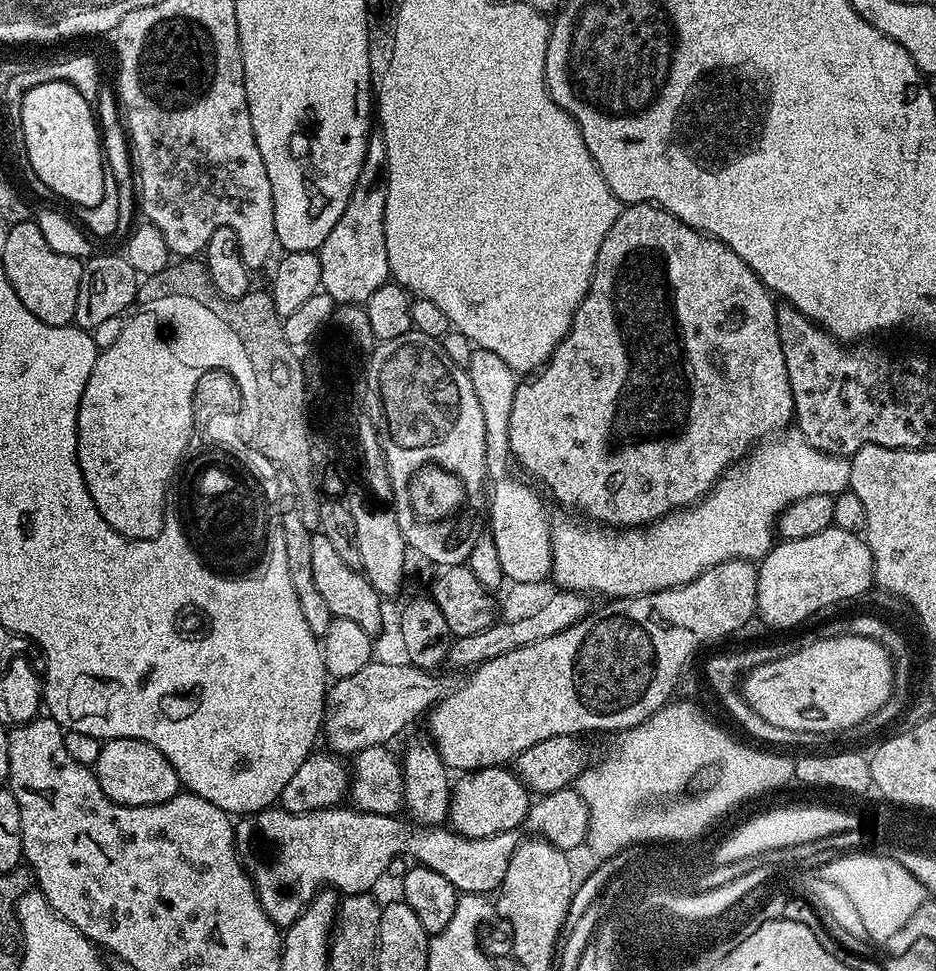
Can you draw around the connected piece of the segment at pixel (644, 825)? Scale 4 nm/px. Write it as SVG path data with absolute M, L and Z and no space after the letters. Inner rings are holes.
M678 700L665 704L646 722L619 733L613 739L616 741L613 742L608 757L597 764L595 761L576 779L576 793L584 799L588 807L588 836L593 843L592 852L603 853L627 840L639 839L641 836L656 838L686 834L686 830L694 830L699 823L719 821L724 816L723 812L728 812L735 804L750 799L755 792L774 791L776 784L783 782L784 776L795 777L796 766L791 759L776 760L775 754L772 753L775 751L755 752L754 749L731 740L718 725L711 724L694 705ZM703 768L716 768L716 785L709 792L704 792L693 800L682 801L680 808L668 808L665 812L636 812L651 800L664 800L667 796L678 795Z

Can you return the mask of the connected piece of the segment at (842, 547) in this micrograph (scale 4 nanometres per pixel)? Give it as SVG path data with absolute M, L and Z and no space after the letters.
M833 526L822 530L822 534L814 534L814 538L780 540L773 543L772 549L758 564L756 610L759 619L764 619L768 624L796 624L800 616L812 616L816 608L828 608L831 604L852 600L855 596L862 595L868 587L873 587L873 584L872 552L865 537Z

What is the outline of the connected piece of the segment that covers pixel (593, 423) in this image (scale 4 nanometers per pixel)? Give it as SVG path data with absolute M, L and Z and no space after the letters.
M657 204L627 205L614 226L610 226L610 234L602 238L588 294L578 306L570 330L552 351L547 364L517 386L509 426L509 450L515 463L517 460L530 475L537 476L558 503L585 512L589 521L617 530L645 527L674 510L683 510L703 500L725 470L744 459L777 430L787 429L793 423L794 398L790 394L786 358L782 358L782 342L778 338L777 307L773 293L730 246L686 226L686 222L674 218L674 214Z

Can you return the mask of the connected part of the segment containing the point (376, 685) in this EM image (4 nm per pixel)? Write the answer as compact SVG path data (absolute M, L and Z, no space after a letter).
M380 658L373 659L371 664L362 666L358 674L350 674L346 678L336 680L326 693L324 706L324 723L322 725L323 739L328 739L327 747L336 754L355 754L366 750L370 746L379 744L387 745L407 724L412 724L416 719L436 707L442 699L440 680L431 671L416 668L409 662L402 664L387 664Z

